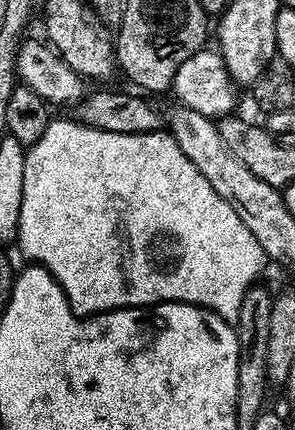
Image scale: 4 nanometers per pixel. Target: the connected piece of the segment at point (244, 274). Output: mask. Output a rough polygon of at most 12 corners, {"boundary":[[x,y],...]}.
{"boundary":[[49,121],[18,247],[78,316],[235,324],[266,255],[167,132]]}

